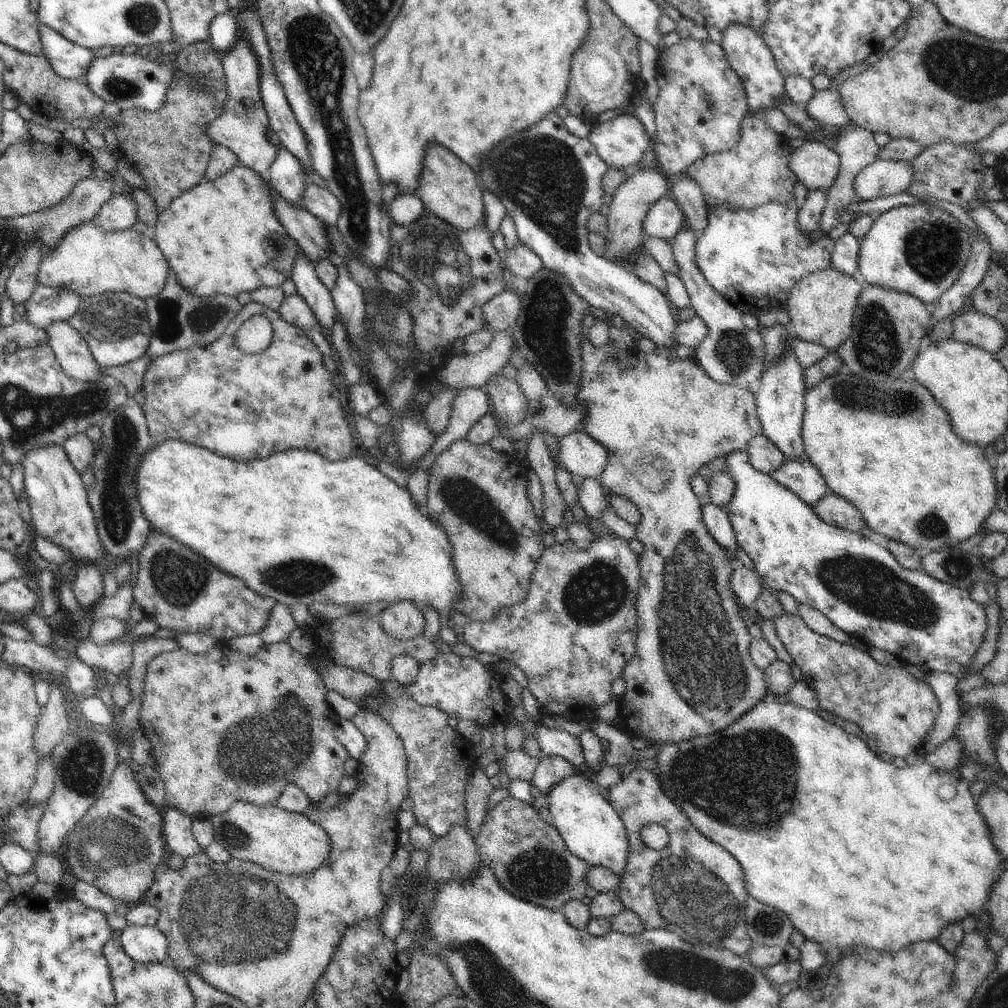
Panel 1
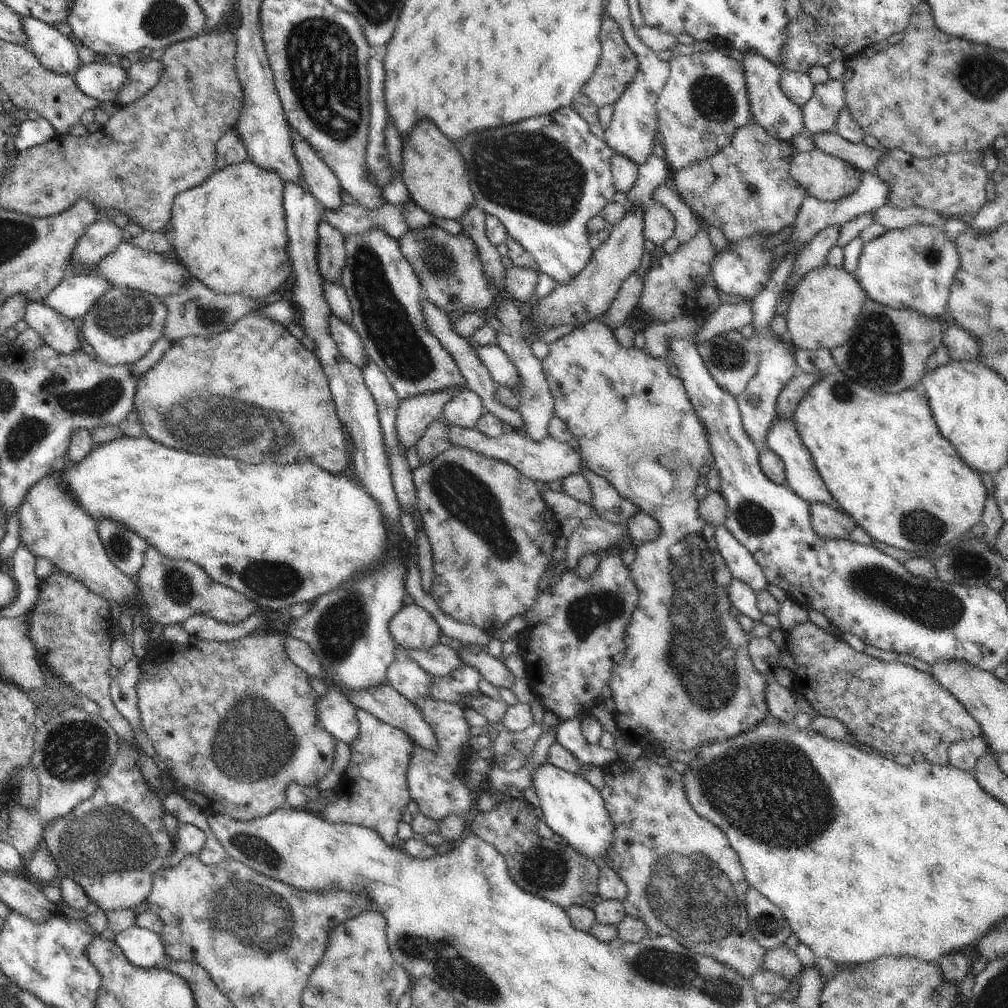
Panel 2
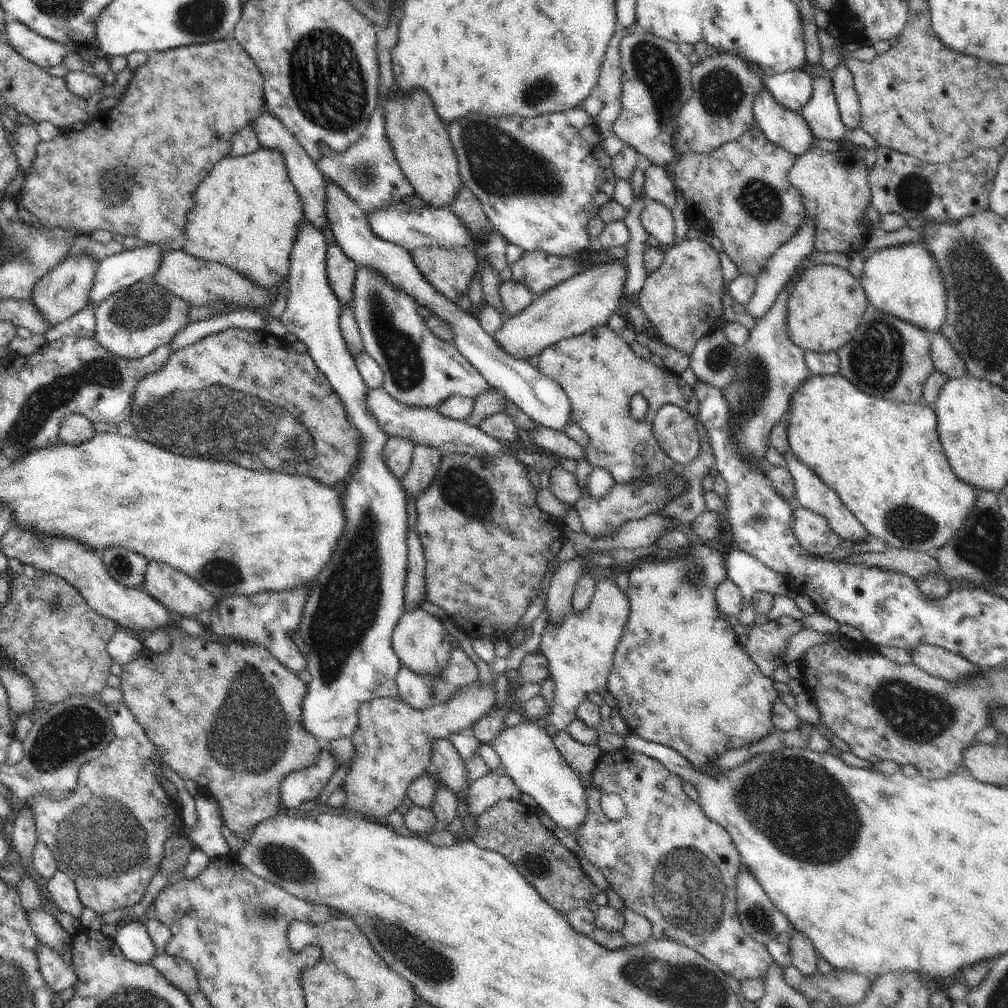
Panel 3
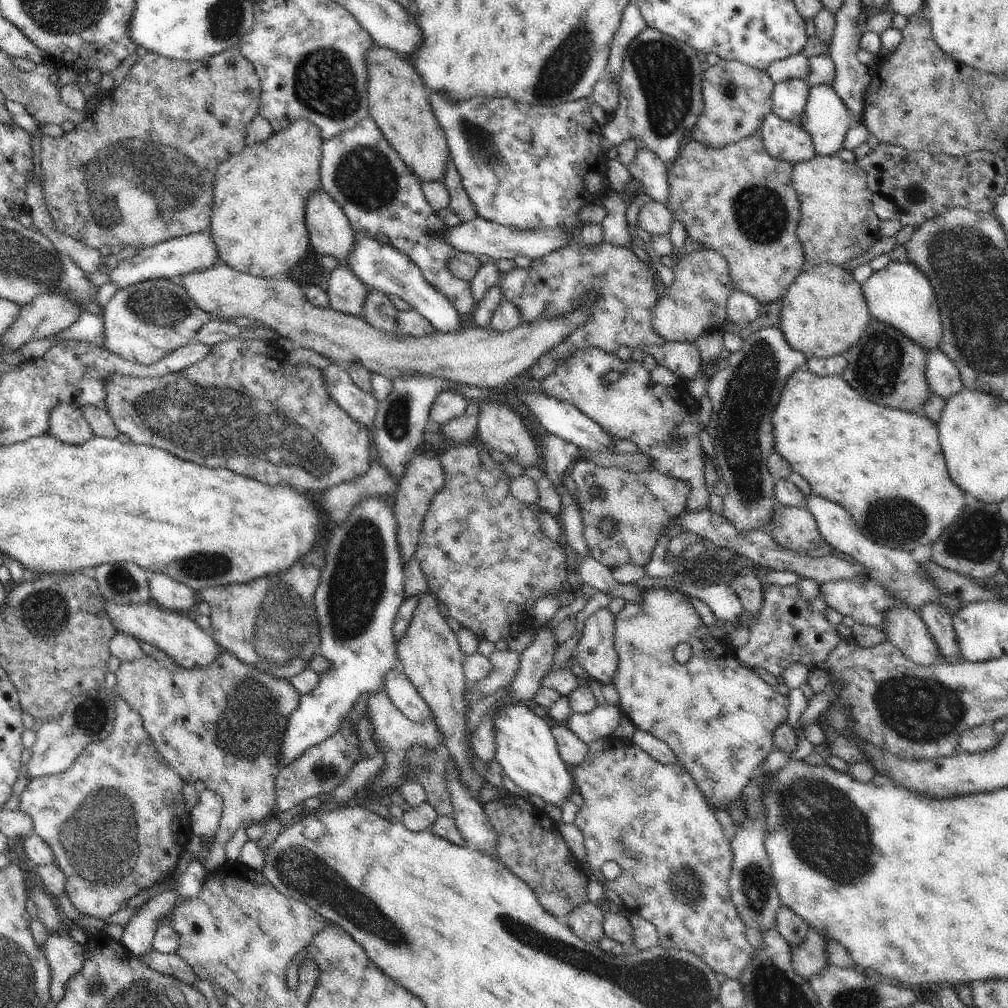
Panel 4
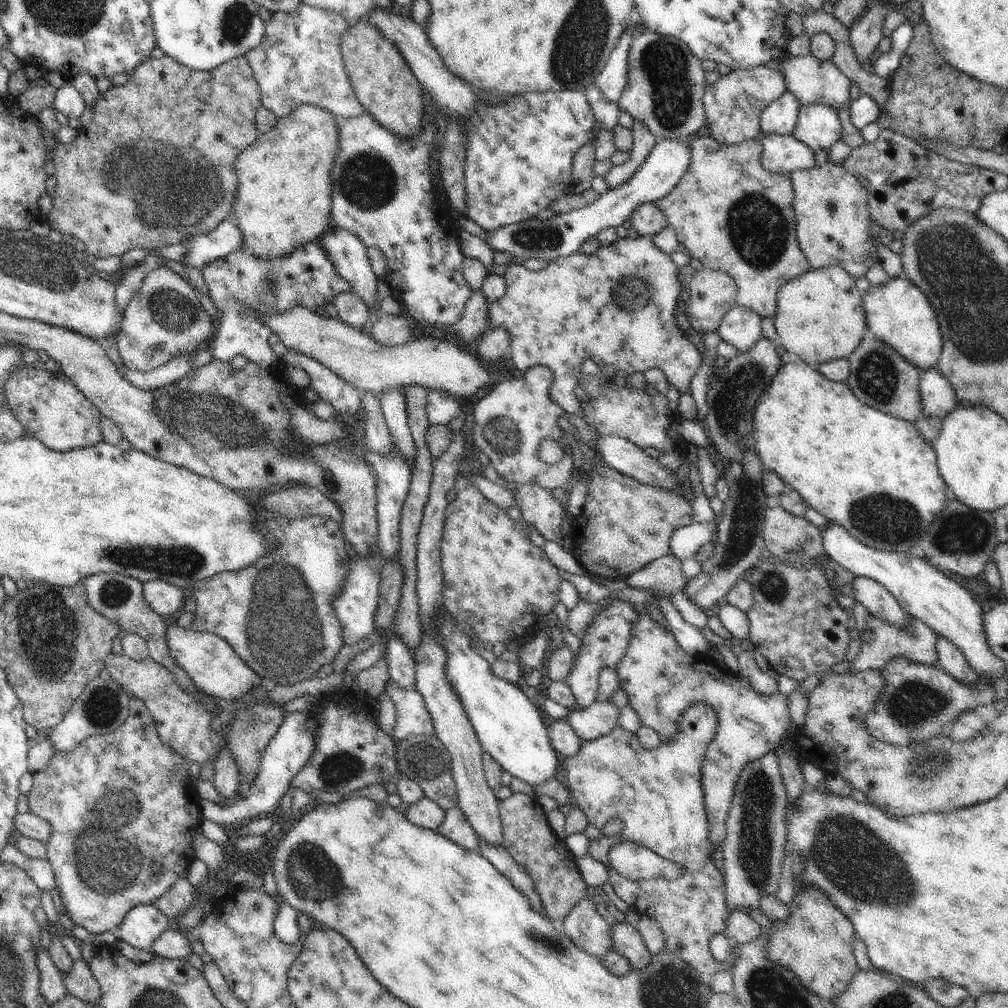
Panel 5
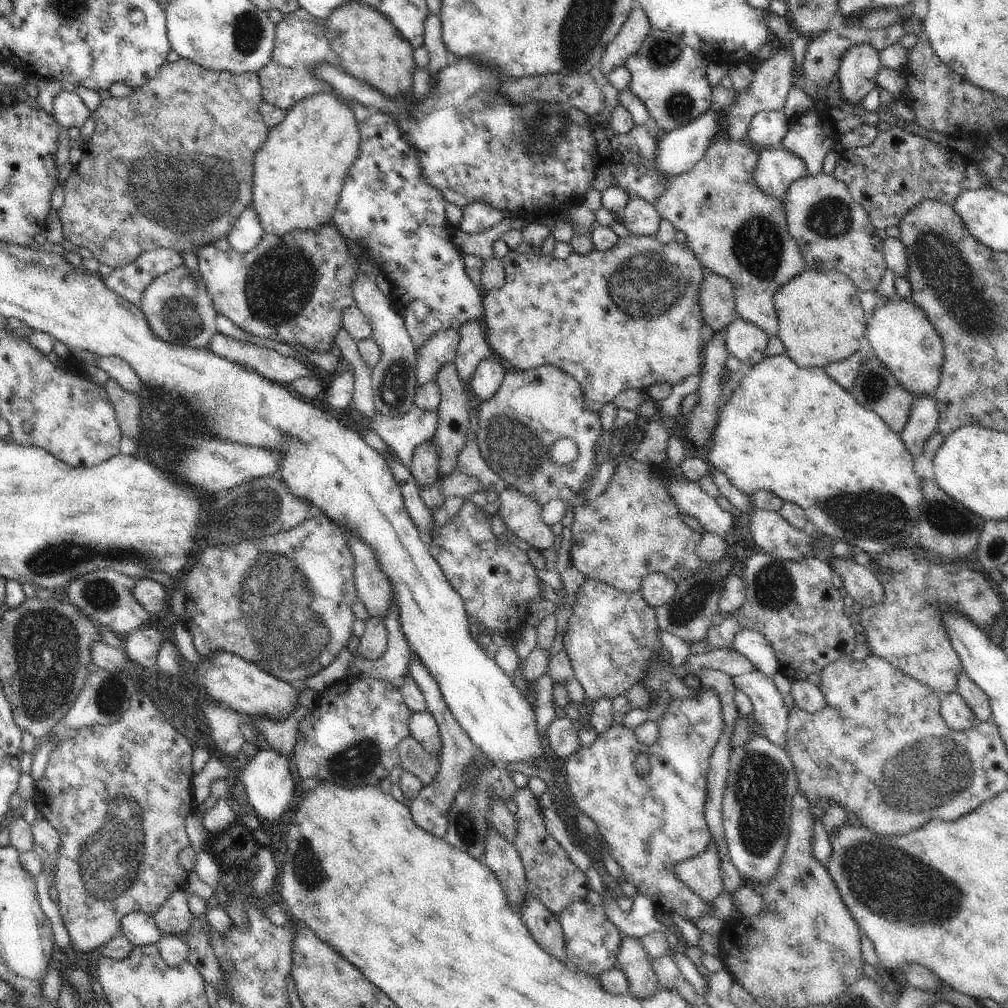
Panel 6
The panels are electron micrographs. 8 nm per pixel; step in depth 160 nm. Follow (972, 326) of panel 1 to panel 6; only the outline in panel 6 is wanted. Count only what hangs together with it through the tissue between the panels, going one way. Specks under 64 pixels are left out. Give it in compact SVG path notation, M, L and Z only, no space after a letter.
M934 394L916 398L904 430L899 434L914 460L923 454L923 446L935 432L939 419Z

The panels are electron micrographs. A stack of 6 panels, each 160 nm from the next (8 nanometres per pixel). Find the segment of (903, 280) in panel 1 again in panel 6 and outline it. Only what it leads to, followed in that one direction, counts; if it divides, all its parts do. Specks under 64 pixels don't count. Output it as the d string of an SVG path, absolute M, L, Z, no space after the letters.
M896 296L893 300L889 300L886 305L878 306L867 321L865 336L872 345L874 356L892 372L906 392L911 392L918 399L936 392L941 381L945 355L943 340L929 321L926 313L914 302Z

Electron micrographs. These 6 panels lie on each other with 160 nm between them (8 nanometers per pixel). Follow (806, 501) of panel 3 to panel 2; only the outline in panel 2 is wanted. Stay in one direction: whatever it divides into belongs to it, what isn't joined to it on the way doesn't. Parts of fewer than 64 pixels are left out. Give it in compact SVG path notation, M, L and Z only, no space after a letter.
M777 416L775 417L768 434L767 445L784 462L787 484L802 500L809 502L810 505L812 503L824 503L836 510L841 508L815 467L812 455L804 446L792 419L790 421L780 421Z

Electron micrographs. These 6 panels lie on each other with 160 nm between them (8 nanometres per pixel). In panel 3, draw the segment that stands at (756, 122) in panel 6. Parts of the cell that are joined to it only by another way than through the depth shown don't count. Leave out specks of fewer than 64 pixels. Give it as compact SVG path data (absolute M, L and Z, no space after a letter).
M792 69L764 77L765 88L784 108L800 115L813 91L813 78L804 69Z

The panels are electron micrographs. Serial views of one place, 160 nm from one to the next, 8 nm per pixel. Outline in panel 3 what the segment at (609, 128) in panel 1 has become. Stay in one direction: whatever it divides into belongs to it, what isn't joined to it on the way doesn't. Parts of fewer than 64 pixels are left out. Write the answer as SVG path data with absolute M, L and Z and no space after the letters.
M646 31L633 32L619 44L622 69L622 112L613 132L636 149L646 164L672 165L676 159L675 134L681 108L693 95L691 70L695 59L684 55L678 43Z

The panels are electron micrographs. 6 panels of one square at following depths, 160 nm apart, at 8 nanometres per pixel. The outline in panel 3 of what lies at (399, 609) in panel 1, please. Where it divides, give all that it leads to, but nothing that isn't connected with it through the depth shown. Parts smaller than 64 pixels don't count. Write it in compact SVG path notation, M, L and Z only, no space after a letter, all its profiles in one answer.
M424 609L405 612L393 632L393 650L399 661L417 675L425 677L441 676L451 660L451 652L456 639L448 633L443 621L430 615Z

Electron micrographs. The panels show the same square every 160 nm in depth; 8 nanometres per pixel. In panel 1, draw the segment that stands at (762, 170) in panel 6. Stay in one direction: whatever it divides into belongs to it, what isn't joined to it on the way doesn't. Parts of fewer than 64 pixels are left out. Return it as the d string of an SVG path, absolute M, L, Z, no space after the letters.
M731 25L723 32L721 46L732 70L743 82L751 114L760 113L763 109L778 109L779 103L789 98L784 87L785 78L776 68L772 51L755 30L747 26Z

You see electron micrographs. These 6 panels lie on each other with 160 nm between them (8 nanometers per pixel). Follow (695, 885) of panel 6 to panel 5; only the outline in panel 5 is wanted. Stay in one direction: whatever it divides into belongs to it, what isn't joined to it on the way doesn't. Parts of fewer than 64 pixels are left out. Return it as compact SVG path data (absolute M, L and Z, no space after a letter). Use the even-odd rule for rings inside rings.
M639 614L628 652L625 652L617 672L620 688L629 696L629 705L638 713L642 725L649 726L659 734L661 742L676 734L679 716L688 707L706 703L715 708L719 723L716 736L705 754L702 777L713 855L726 836L726 819L740 771L751 760L775 751L781 736L790 733L788 725L792 720L787 695L780 692L773 695L756 694L745 678L732 670L721 669L711 658L710 652L692 656L686 654L672 632L660 628L648 614ZM622 841L609 850L610 865L631 881L679 879L685 871L677 862L653 853L648 847Z

